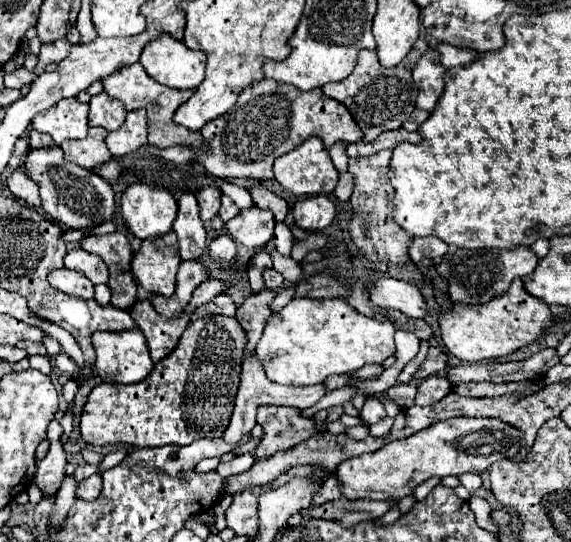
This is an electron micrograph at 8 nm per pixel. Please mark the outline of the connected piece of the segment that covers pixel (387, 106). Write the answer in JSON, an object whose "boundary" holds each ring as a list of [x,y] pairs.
{"boundary":[[[420,38],[414,44],[414,48],[408,52],[406,60],[402,60],[402,64],[398,64],[394,68],[382,68],[378,64],[376,50],[362,50],[362,52],[358,52],[358,64],[356,64],[354,72],[346,80],[340,80],[338,84],[322,86],[322,92],[328,98],[342,102],[348,108],[348,112],[352,114],[352,118],[356,120],[356,124],[360,126],[360,130],[364,134],[364,142],[372,142],[386,130],[402,128],[402,124],[410,118],[412,110],[416,108],[418,90],[412,80],[412,68],[416,66],[416,60],[426,50],[428,50],[428,44],[426,44],[426,40]]]}

